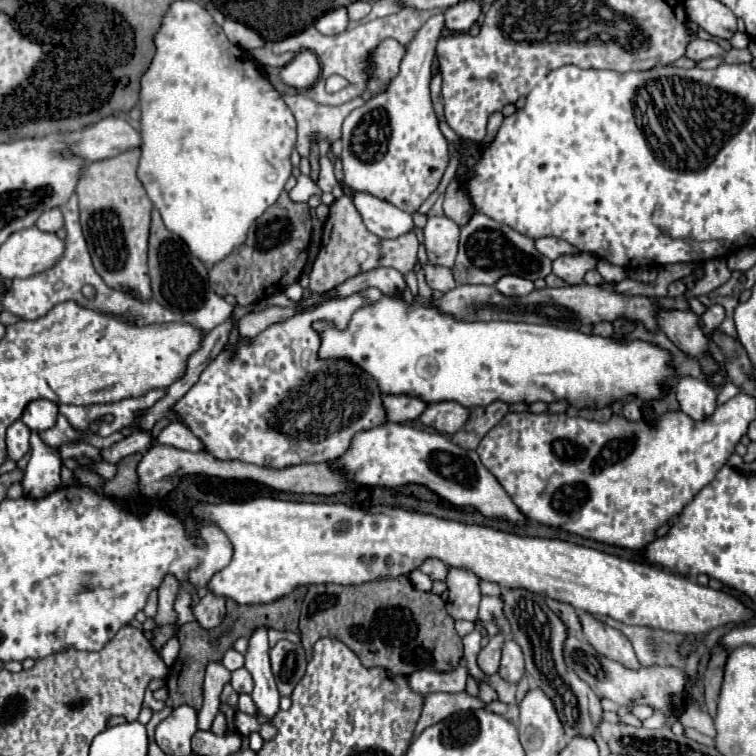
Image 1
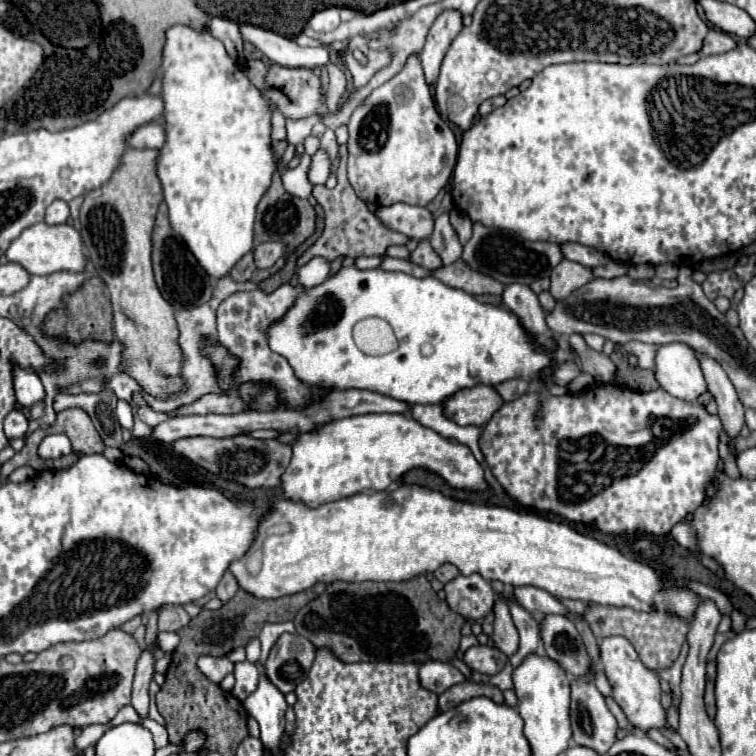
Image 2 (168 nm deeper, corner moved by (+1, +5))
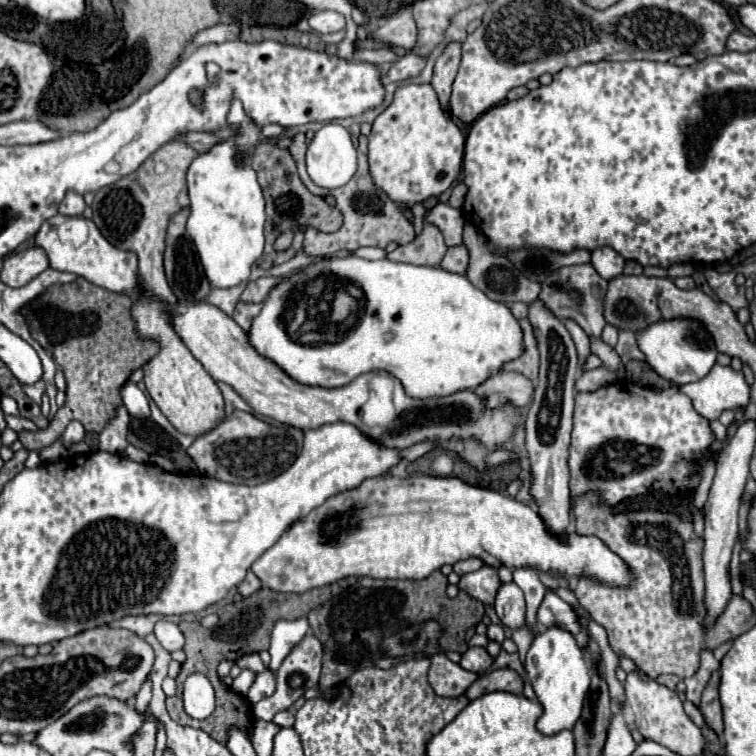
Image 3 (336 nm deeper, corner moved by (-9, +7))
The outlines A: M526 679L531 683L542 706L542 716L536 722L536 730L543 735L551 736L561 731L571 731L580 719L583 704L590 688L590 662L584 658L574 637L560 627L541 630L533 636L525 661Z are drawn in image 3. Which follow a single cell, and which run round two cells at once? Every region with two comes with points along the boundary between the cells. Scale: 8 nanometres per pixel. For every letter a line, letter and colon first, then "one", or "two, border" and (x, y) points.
A: one

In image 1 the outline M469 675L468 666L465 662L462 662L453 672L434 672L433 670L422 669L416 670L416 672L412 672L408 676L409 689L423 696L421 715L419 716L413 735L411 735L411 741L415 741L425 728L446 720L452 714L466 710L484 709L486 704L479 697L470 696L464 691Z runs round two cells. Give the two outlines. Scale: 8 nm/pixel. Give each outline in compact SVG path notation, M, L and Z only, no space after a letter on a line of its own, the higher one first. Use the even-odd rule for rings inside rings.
M465 662L453 672L434 672L433 670L416 670L408 676L408 686L420 696L432 693L458 693L464 692L465 684L470 672Z
M467 692L458 693L432 693L423 697L421 715L411 735L415 741L421 732L433 724L446 720L452 714L460 711L484 709L486 706L479 697L470 696Z

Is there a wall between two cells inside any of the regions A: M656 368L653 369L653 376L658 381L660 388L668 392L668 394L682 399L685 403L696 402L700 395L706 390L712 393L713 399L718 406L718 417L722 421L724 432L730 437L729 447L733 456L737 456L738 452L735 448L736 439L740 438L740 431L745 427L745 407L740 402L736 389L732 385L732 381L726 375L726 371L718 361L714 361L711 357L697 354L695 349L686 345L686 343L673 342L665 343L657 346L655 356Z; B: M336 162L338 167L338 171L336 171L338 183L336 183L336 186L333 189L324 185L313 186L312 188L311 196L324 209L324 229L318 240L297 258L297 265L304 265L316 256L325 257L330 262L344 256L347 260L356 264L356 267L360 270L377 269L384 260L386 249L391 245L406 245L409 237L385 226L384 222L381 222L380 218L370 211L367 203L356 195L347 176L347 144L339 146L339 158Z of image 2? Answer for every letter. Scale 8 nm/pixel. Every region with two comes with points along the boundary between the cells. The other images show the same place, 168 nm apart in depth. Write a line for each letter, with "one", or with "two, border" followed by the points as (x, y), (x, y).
A: two, border (697, 354), (696, 358), (707, 389)
B: two, border (383, 256), (378, 254), (363, 255), (356, 257), (352, 261)

